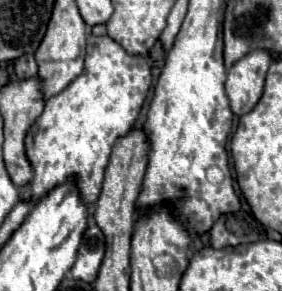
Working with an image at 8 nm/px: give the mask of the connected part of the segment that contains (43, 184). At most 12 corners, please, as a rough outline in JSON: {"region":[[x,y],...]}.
{"region":[[90,34],[84,72],[26,136],[38,200],[78,176],[102,188],[112,146],[150,90],[150,64]]}

